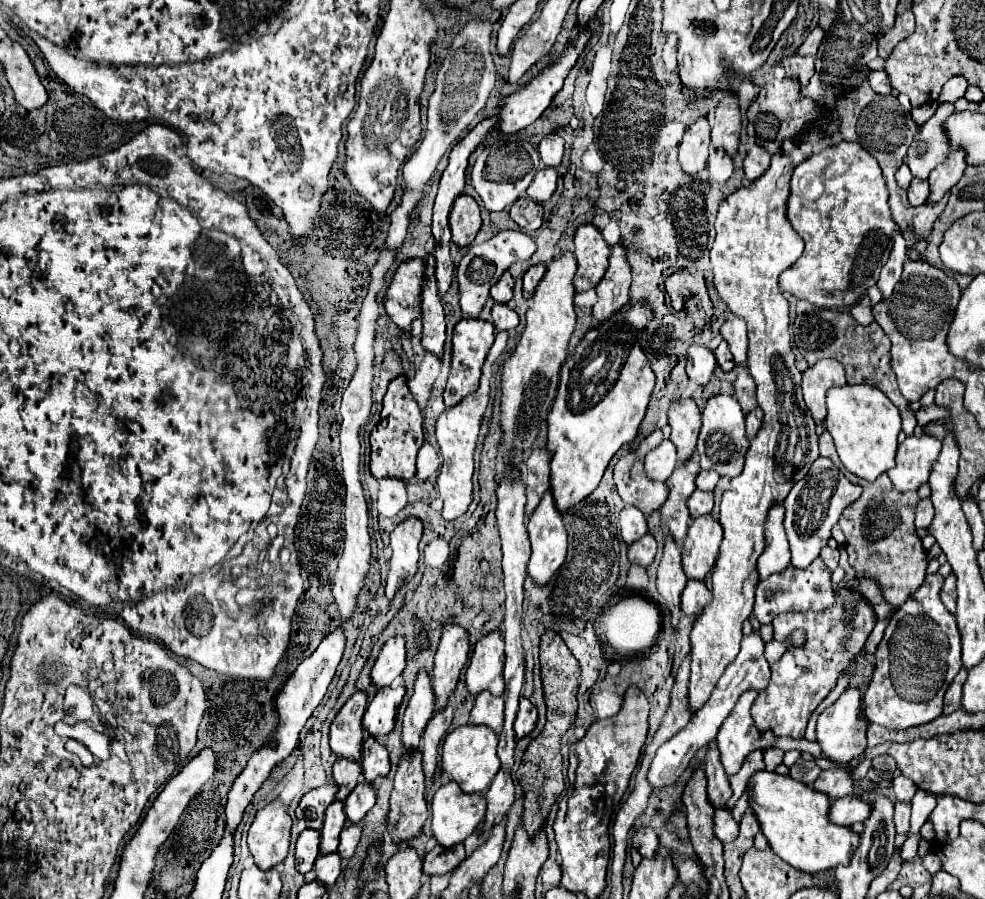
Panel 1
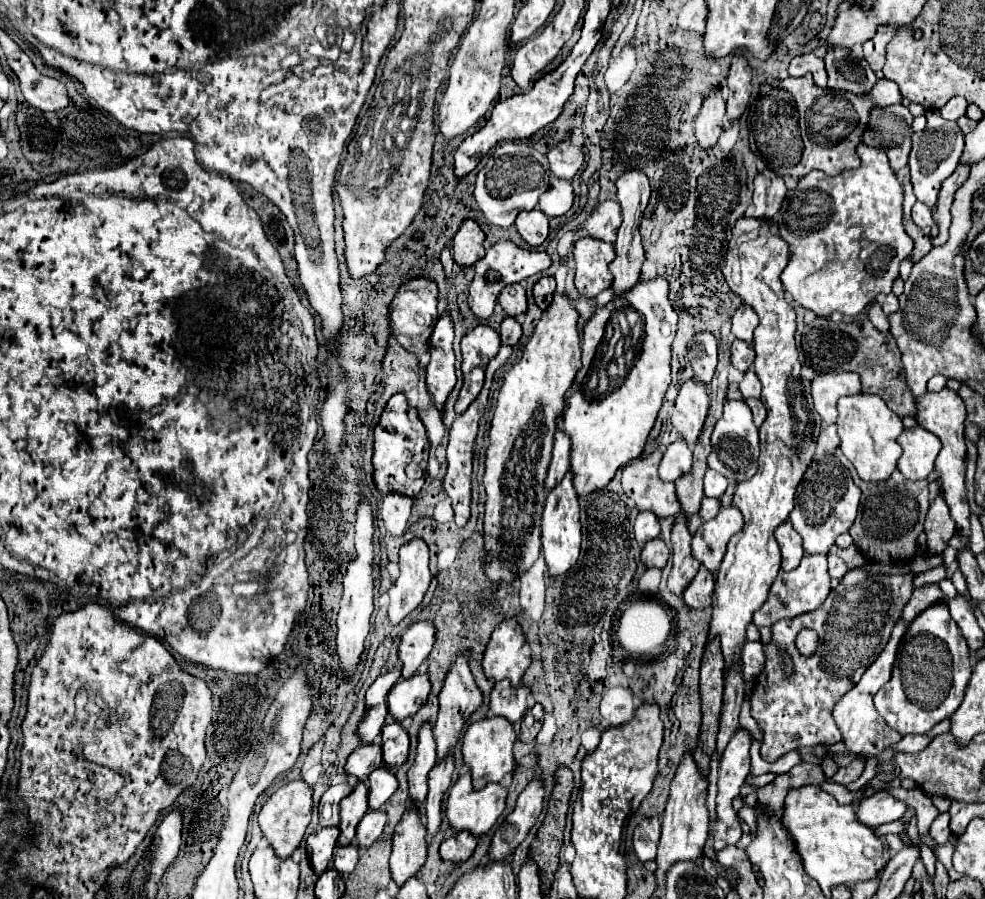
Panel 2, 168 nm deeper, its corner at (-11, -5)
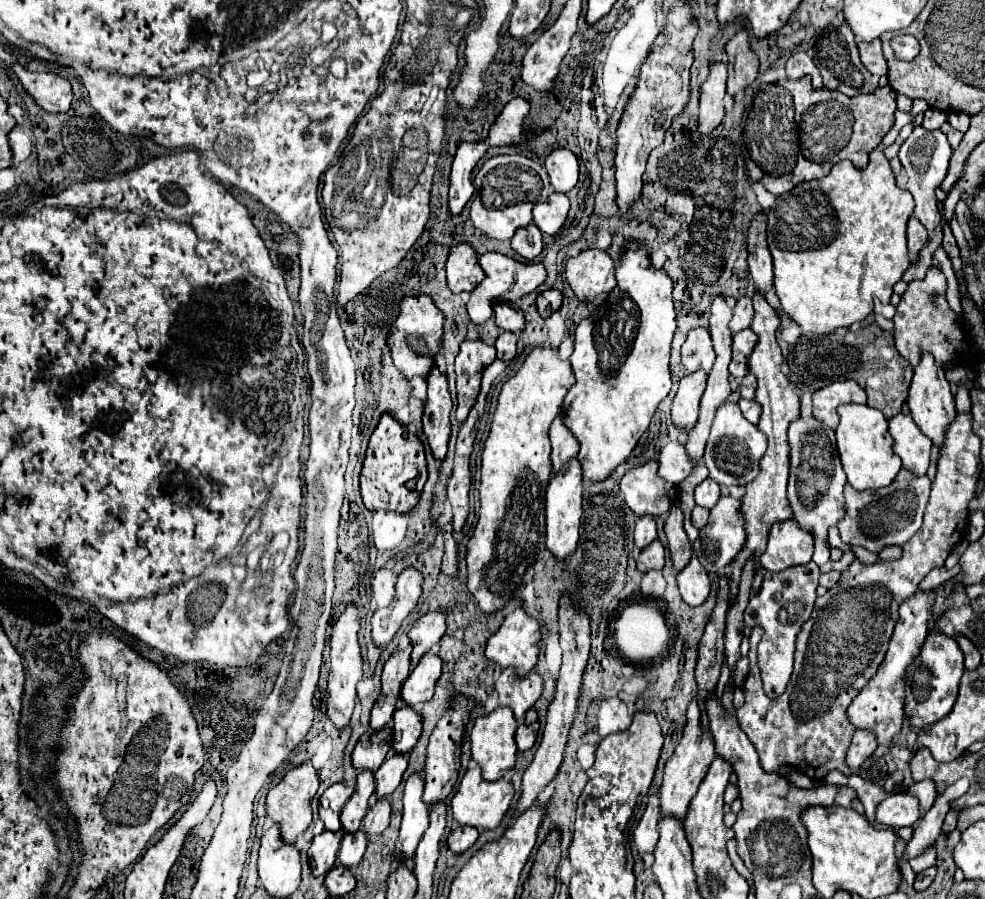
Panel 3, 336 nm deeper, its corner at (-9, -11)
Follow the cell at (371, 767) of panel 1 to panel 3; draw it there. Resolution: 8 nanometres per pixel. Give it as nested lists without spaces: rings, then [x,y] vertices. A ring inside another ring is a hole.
[[[402,706],[392,718],[392,750],[396,754],[408,754],[420,736],[420,714],[414,708]]]

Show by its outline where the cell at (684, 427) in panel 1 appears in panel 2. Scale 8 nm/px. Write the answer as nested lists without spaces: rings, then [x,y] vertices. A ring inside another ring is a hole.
[[[686,380],[676,398],[676,406],[672,410],[672,424],[684,436],[686,444],[692,448],[698,440],[698,434],[704,426],[708,414],[708,392],[706,386],[698,380]]]

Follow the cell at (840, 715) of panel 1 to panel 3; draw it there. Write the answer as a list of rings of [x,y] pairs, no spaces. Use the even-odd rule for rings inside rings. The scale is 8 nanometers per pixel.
[[[916,592],[900,606],[900,618],[894,628],[894,636],[890,640],[890,648],[886,652],[884,662],[878,672],[868,680],[868,684],[860,690],[860,694],[848,706],[848,720],[854,728],[872,730],[876,734],[878,746],[892,746],[894,738],[902,730],[902,696],[904,696],[904,672],[910,664],[912,656],[920,650],[920,644],[928,636],[928,616],[932,610],[934,596],[926,592]]]

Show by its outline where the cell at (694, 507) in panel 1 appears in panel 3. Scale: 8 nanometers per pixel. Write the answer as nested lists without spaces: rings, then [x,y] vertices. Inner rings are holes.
[[[696,506],[692,510],[692,524],[700,530],[704,528],[704,524],[708,524],[708,508],[702,508],[702,506]]]

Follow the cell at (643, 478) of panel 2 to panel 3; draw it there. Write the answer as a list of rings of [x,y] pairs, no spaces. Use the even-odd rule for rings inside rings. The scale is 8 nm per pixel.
[[[650,460],[642,466],[632,468],[620,480],[620,490],[628,508],[636,516],[668,516],[670,506],[676,498],[676,486],[656,476],[658,462]]]

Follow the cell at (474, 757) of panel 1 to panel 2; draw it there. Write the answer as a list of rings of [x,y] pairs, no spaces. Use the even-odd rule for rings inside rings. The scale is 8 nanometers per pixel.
[[[502,716],[482,718],[468,726],[468,730],[462,738],[462,754],[464,754],[464,762],[472,770],[472,782],[474,782],[476,790],[480,790],[486,782],[500,782],[504,778],[504,774],[514,770],[516,760],[514,760],[512,748],[514,748],[516,740],[518,740],[518,736],[514,732],[514,724]]]

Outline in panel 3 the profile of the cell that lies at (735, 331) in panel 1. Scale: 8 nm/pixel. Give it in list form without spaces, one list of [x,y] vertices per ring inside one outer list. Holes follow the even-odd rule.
[[[742,296],[742,298],[736,302],[734,316],[732,316],[732,320],[730,320],[730,330],[736,334],[736,332],[742,332],[744,328],[750,328],[752,318],[754,318],[752,300],[750,300],[748,296]]]

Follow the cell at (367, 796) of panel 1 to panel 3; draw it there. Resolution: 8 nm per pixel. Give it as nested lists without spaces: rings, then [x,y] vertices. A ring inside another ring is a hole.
[[[388,754],[384,764],[374,772],[374,778],[376,778],[376,798],[390,796],[398,788],[406,766],[408,766],[408,760],[404,756]]]

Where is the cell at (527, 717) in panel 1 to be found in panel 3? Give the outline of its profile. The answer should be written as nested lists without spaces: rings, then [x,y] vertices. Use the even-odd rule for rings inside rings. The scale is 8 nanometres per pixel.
[[[532,708],[526,718],[524,718],[524,724],[518,726],[516,730],[516,744],[518,744],[518,750],[524,752],[524,750],[530,750],[536,742],[536,736],[538,736],[538,730],[540,730],[540,724],[538,724],[538,714],[536,710]]]

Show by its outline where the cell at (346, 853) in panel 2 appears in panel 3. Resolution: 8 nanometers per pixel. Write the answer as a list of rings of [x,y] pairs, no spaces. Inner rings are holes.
[[[358,830],[354,834],[346,832],[344,838],[342,838],[342,846],[338,850],[338,860],[342,866],[346,868],[352,868],[356,866],[362,856],[364,856],[364,850],[366,850],[366,844],[368,844],[368,838],[364,836],[364,830]]]

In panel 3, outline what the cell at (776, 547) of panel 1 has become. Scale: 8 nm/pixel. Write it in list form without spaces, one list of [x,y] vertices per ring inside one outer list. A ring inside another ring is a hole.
[[[792,520],[776,522],[770,528],[768,536],[768,548],[764,556],[760,556],[760,564],[766,570],[782,572],[784,568],[808,564],[812,560],[812,536],[808,536],[804,530],[796,528]]]

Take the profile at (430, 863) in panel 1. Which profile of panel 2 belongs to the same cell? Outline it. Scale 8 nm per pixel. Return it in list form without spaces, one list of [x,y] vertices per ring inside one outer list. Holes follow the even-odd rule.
[[[466,830],[454,832],[450,838],[446,838],[440,846],[440,856],[444,860],[452,862],[464,862],[472,856],[476,848],[476,838],[472,834],[466,834]]]

